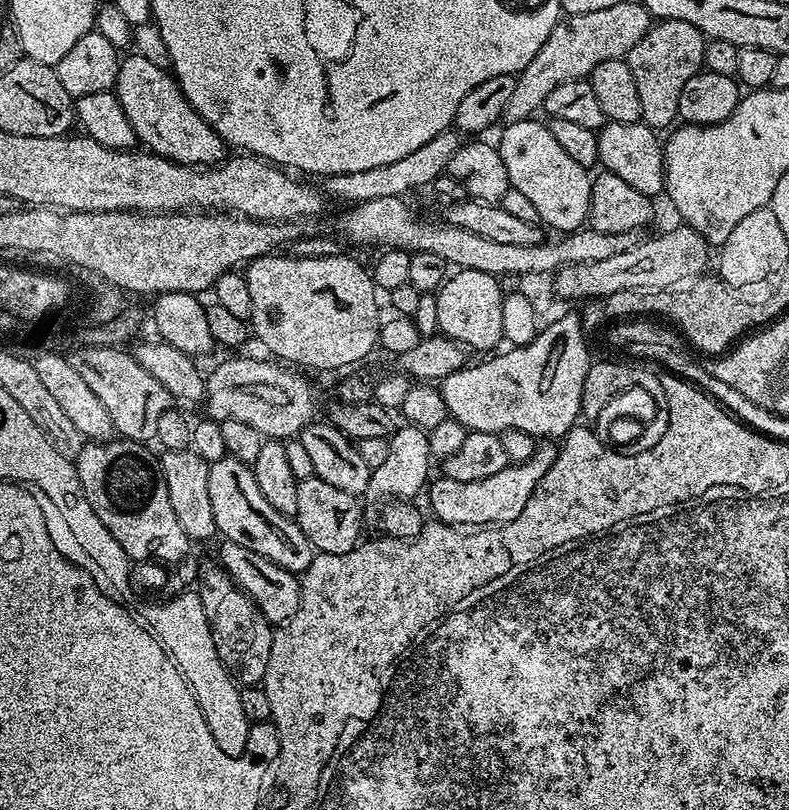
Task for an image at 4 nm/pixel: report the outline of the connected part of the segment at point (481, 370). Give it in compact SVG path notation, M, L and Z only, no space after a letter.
M579 315L564 316L561 320L554 321L549 328L541 327L529 344L509 347L507 349L509 352L504 352L501 356L489 355L484 358L489 360L484 360L473 368L465 366L450 374L439 385L448 407L449 417L462 422L462 426L469 432L503 434L508 429L514 428L525 431L535 438L567 436L571 428L581 419L582 386L586 382L590 363L584 332L586 333L586 328Z

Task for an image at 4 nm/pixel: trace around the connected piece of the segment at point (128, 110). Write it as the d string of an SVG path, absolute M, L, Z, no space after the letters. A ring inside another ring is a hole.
M125 55L120 61L114 91L126 118L130 118L130 126L134 126L137 141L147 151L154 152L158 156L164 156L175 164L193 166L215 166L225 159L226 145L224 140L196 113L194 106L190 106L190 102L182 94L180 85L176 83L171 71L153 66L141 56Z

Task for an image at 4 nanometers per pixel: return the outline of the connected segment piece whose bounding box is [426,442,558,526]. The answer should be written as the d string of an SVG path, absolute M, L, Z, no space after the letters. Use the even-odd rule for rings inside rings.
M541 443L528 461L509 463L508 467L498 470L498 474L490 474L474 482L454 482L454 478L449 476L439 478L440 480L433 479L426 488L426 497L432 503L432 512L440 524L495 526L510 522L518 518L518 514L522 514L522 509L526 507L526 502L530 502L530 494L534 494L546 470L550 470L556 460L557 451L555 443Z

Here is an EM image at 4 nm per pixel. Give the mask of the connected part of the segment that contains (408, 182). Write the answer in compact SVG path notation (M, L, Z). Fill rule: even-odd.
M449 130L430 138L426 146L418 146L414 154L406 154L406 158L398 158L398 162L389 162L386 166L373 166L371 170L354 170L350 174L334 174L323 177L322 192L325 197L333 196L336 200L348 200L349 205L370 202L374 198L405 197L406 192L414 188L435 185L445 175L450 158L460 149L462 136L459 131Z

